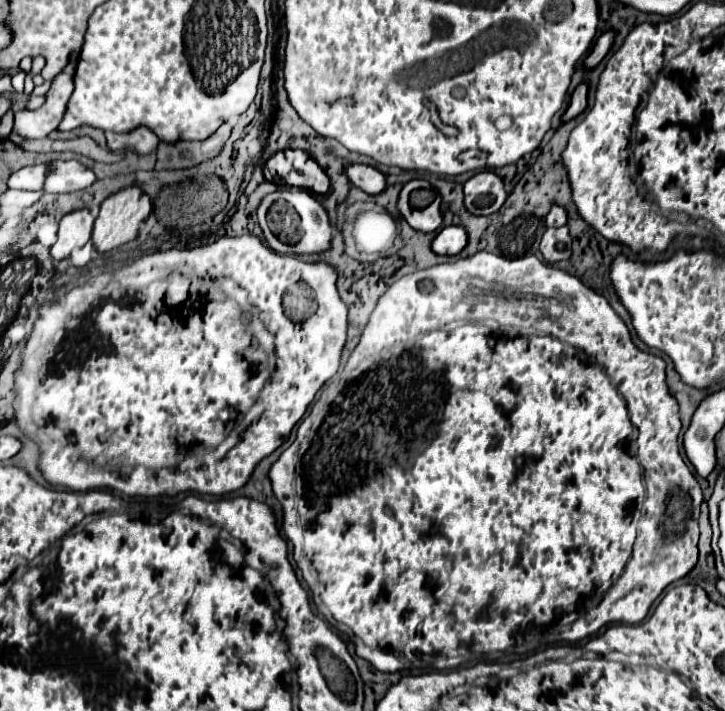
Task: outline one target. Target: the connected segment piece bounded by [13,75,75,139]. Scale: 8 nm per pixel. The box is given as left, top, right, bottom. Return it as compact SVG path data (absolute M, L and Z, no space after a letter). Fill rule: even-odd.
M57 75L51 89L47 91L47 101L37 111L15 113L15 131L25 139L41 139L59 127L67 111L67 103L75 91L71 75Z

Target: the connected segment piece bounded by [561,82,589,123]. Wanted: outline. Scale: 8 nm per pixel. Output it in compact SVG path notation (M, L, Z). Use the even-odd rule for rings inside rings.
M582 82L578 85L577 89L575 89L575 93L573 93L573 97L571 97L571 103L569 103L567 111L565 111L563 117L561 117L561 123L567 123L567 121L575 119L583 109L586 109L588 90L589 86L586 82Z

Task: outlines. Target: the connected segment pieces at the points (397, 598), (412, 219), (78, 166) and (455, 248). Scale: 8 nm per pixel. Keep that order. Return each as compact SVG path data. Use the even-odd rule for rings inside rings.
M479 251L473 257L459 259L455 263L443 263L443 265L435 265L435 267L429 267L429 269L423 269L423 271L413 271L413 273L401 277L397 283L393 283L379 297L377 307L373 309L373 313L371 313L371 317L369 317L369 321L367 321L367 325L361 333L361 339L359 339L355 351L349 355L349 361L345 363L341 375L337 377L337 381L333 381L333 387L323 387L319 401L313 405L313 411L299 426L297 441L289 449L283 451L283 455L271 465L271 471L269 471L269 479L273 483L273 493L283 505L283 529L285 529L287 539L295 541L297 539L295 531L299 531L299 547L293 547L293 557L295 557L299 569L301 571L305 569L303 577L315 581L315 587L317 587L315 593L319 593L319 597L321 597L321 607L325 607L325 611L331 615L337 629L343 631L343 633L349 633L359 643L355 647L357 655L363 657L365 661L369 661L375 669L387 671L387 673L401 671L401 669L437 669L437 671L443 671L443 669L459 667L459 665L463 665L463 661L465 663L475 661L477 657L481 657L485 653L503 651L507 647L513 647L517 643L517 637L519 637L519 645L523 647L521 651L535 653L535 651L541 651L541 649L545 649L549 645L555 645L555 643L561 643L561 641L577 643L577 641L597 633L607 623L639 623L639 621L643 621L645 615L649 613L651 603L661 595L661 591L669 583L685 577L695 567L695 563L697 563L697 543L699 543L697 519L699 519L699 505L703 501L701 487L699 487L697 479L693 477L693 473L689 471L689 467L685 465L685 461L679 453L679 445L677 445L677 437L679 437L679 429L681 429L679 403L669 393L669 387L667 387L665 379L667 379L665 377L665 361L661 357L643 353L633 345L627 325L611 309L611 305L607 303L607 299L603 295L599 295L593 289L585 287L577 277L573 277L573 275L569 275L569 273L565 273L565 271L553 267L553 265L541 263L535 255L525 255L525 257L513 259L503 257L500 254ZM487 307L491 307L491 311L495 311L493 319L491 317L483 319L483 315L487 315Z
M435 199L425 209L411 209L407 205L401 205L401 213L407 219L407 223L423 233L435 233L443 225L443 211L441 211L441 199Z
M75 159L55 160L50 165L51 175L45 183L47 193L75 193L91 187L97 181L95 173Z
M445 227L433 239L433 251L437 255L459 255L467 247L467 233L463 227Z

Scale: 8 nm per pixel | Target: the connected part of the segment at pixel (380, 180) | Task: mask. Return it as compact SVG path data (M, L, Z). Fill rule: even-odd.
M359 163L349 165L349 167L347 167L347 177L349 177L349 181L351 181L355 187L363 189L363 191L369 193L369 195L379 195L379 193L383 193L385 187L387 187L385 175L383 175L379 169L371 167L371 165L359 165Z

